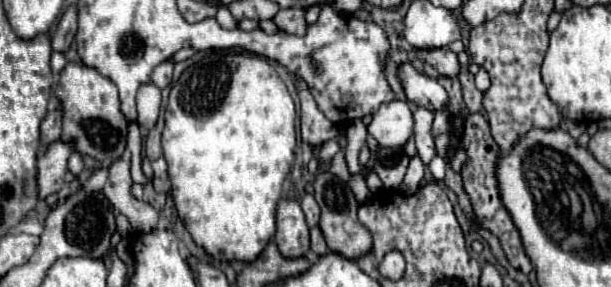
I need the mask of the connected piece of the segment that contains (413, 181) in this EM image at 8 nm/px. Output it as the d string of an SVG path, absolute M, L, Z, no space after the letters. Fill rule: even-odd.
M416 154L416 156L412 156L412 160L410 160L410 166L408 166L408 172L406 172L406 176L404 176L404 182L402 182L400 190L402 190L404 194L414 194L414 192L418 190L418 184L420 184L422 178L424 178L424 164L422 164L422 160L420 160L418 154Z

